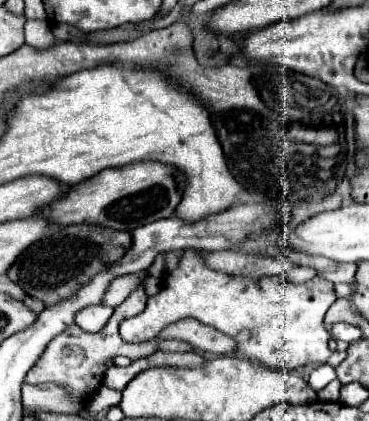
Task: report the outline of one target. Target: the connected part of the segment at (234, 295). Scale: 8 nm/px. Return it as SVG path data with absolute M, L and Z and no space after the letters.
M186 248L178 268L168 272L164 278L160 292L148 298L144 312L126 318L120 324L120 336L126 342L146 342L158 338L158 334L172 322L196 318L202 324L210 324L222 334L232 336L236 340L236 352L250 362L282 372L290 372L312 362L336 366L346 358L346 350L340 356L338 352L332 354L328 350L330 334L324 328L324 314L336 298L334 284L322 276L302 284L288 282L282 274L260 278L234 276L208 268L202 258L202 250Z

